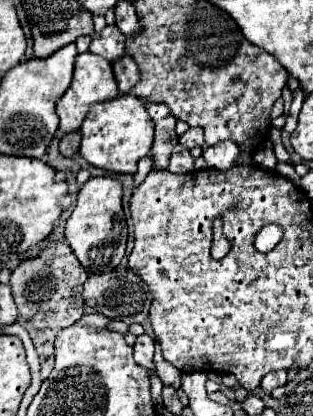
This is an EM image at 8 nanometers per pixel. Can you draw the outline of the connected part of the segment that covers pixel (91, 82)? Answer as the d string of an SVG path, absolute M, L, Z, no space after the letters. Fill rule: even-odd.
M85 51L81 55L77 55L75 59L75 69L73 69L73 81L69 85L69 89L65 91L65 95L59 99L57 103L57 115L61 119L61 125L59 129L63 133L73 133L73 131L79 131L89 107L97 101L105 101L105 99L111 99L119 95L119 89L117 89L117 83L115 83L115 77L113 77L113 69L111 69L111 63L105 59L105 57L97 57L95 53L91 51Z

